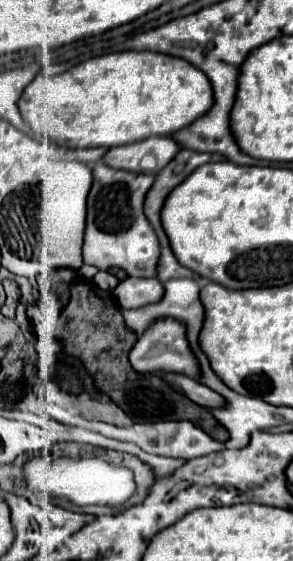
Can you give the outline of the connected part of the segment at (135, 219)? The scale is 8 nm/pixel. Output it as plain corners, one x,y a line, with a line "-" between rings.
97,161
93,165
93,185
87,197
87,227
85,227
85,243
83,243
83,261
87,265
95,265
97,269
119,267
131,277
155,277
157,275
157,261
159,261
159,241
155,231
151,229
145,213
143,201
153,185
153,173
131,173
121,169
111,169

